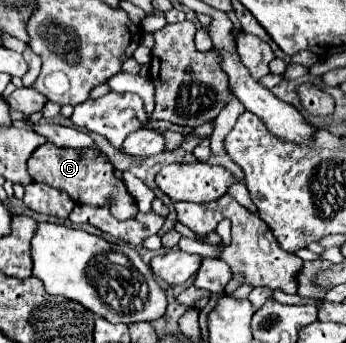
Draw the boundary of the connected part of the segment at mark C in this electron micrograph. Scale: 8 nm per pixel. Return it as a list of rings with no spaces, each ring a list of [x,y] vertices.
[[[46,142],[38,146],[30,156],[28,174],[34,182],[42,182],[68,192],[74,202],[90,206],[108,206],[112,216],[118,220],[132,218],[138,212],[138,206],[128,194],[124,182],[114,176],[114,166],[102,154],[96,154],[90,148],[58,148],[52,142]]]

